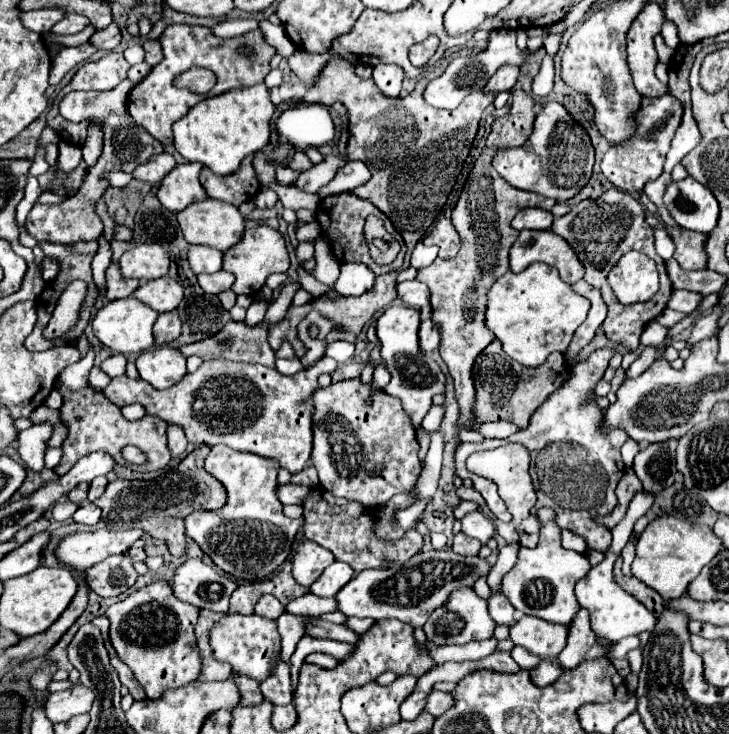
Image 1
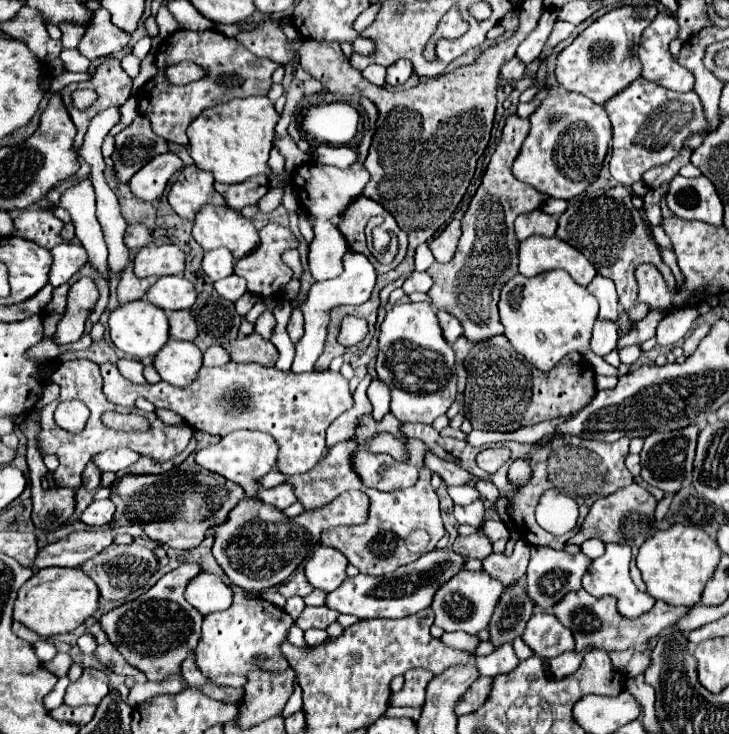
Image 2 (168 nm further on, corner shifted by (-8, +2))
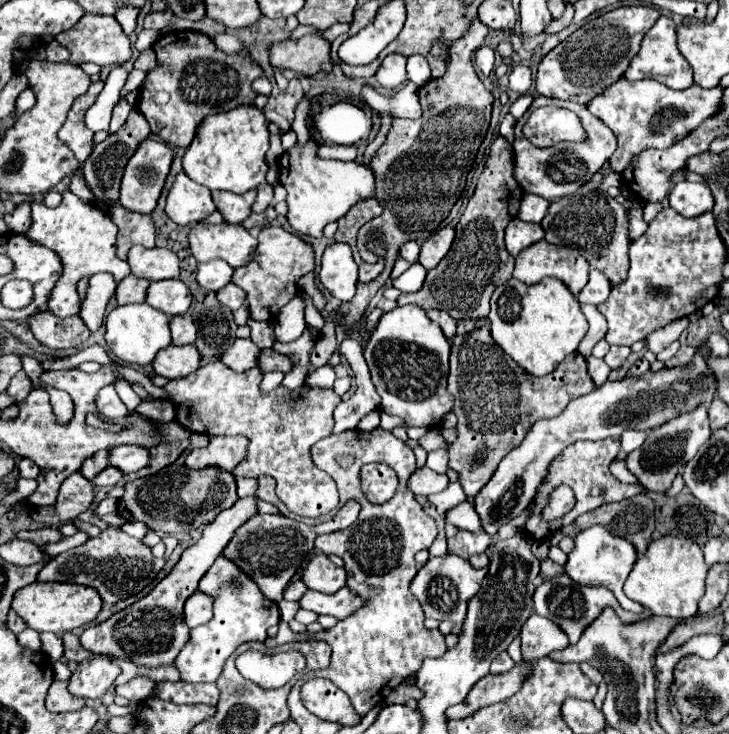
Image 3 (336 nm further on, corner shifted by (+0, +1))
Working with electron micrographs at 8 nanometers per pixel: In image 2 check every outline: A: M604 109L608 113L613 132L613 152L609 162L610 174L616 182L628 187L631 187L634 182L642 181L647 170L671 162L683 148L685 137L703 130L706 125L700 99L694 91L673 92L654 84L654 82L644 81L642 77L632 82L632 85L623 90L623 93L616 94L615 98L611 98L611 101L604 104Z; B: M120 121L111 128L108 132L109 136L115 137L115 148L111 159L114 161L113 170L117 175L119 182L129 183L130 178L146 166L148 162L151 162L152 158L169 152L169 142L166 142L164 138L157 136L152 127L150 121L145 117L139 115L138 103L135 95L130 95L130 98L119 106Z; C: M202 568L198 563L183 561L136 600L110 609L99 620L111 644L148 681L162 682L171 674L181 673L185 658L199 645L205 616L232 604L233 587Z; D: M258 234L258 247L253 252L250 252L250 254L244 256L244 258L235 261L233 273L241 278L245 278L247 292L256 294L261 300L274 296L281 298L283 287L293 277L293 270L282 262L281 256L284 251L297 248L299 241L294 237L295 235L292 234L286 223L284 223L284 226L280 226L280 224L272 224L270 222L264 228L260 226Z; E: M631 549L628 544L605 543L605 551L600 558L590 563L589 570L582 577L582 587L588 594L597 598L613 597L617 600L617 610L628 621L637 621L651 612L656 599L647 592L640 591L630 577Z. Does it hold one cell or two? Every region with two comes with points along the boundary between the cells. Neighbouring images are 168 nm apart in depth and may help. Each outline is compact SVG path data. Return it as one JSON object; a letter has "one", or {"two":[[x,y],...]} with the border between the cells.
{"A":"one","B":{"two":[[139,116],[126,125],[114,136]]},"C":{"two":[[202,571],[185,585],[183,596],[204,617]]},"D":"one","E":"one"}

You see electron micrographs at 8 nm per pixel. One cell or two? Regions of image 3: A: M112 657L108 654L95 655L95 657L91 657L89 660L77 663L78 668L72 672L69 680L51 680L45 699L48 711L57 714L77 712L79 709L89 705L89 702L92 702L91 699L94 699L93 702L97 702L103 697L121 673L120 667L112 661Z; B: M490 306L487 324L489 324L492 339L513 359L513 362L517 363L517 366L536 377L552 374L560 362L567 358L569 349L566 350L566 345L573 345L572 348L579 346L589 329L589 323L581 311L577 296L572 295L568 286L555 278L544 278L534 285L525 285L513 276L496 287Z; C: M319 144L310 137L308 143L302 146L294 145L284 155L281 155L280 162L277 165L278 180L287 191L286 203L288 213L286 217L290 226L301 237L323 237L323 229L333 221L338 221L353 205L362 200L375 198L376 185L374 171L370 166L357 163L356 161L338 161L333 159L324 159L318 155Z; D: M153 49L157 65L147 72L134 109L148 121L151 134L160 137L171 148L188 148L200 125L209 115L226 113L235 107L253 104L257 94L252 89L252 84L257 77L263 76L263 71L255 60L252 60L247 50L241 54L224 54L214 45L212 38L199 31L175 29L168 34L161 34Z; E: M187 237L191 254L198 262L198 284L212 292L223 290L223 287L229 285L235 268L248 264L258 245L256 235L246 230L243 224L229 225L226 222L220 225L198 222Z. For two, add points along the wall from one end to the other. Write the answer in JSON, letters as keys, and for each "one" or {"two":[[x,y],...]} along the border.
{"A":{"two":[[69,680],[68,689],[73,694],[82,696],[88,702]]},"B":"one","C":"one","D":"one","E":{"two":[[198,264],[219,258],[234,268]]}}

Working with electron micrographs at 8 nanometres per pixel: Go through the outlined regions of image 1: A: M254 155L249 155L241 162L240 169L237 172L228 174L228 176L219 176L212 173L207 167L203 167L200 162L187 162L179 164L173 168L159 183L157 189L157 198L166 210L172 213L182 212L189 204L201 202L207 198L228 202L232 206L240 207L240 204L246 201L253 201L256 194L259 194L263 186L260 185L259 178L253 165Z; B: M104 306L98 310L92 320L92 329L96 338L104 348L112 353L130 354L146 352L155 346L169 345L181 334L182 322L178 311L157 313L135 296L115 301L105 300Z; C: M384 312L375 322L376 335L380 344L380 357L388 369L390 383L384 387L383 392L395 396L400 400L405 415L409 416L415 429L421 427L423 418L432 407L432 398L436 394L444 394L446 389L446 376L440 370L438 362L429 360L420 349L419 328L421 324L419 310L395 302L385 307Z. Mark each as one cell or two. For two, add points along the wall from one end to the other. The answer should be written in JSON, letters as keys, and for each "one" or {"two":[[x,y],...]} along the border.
{"A":{"two":[[203,167],[199,173],[199,182],[209,197]]},"B":{"two":[[159,313],[152,326],[152,335],[156,345]]},"C":"one"}

